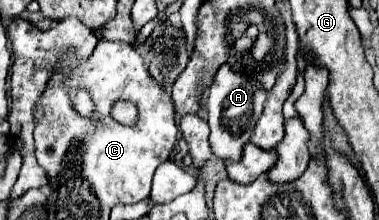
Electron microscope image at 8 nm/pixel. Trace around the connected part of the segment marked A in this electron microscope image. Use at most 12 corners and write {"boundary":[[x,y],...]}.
{"boundary":[[222,64],[210,86],[210,146],[238,160],[266,90]]}

